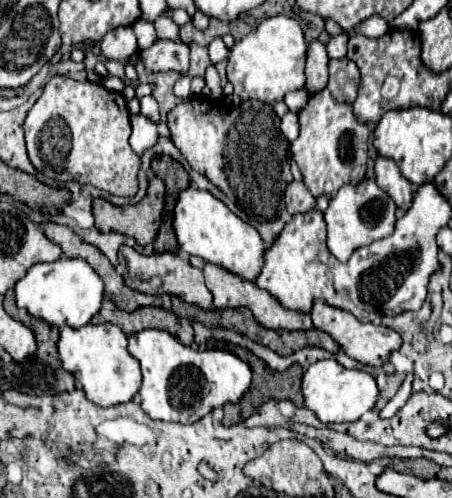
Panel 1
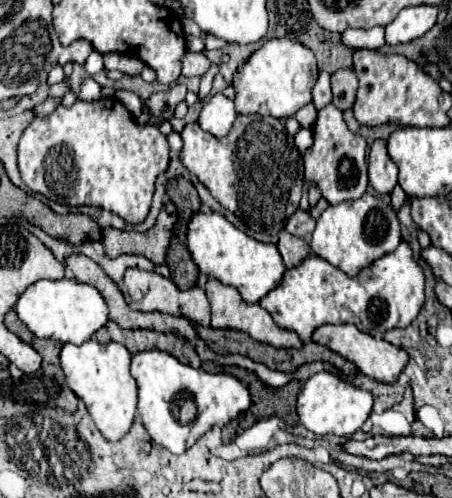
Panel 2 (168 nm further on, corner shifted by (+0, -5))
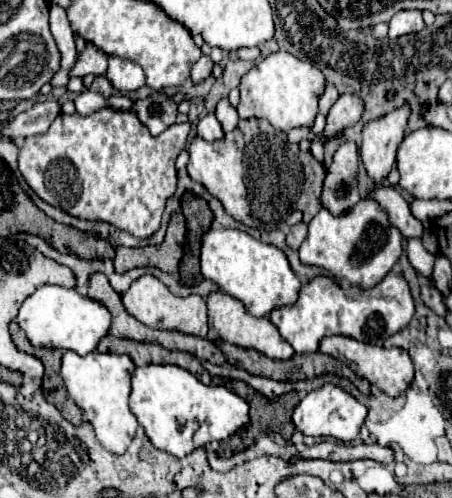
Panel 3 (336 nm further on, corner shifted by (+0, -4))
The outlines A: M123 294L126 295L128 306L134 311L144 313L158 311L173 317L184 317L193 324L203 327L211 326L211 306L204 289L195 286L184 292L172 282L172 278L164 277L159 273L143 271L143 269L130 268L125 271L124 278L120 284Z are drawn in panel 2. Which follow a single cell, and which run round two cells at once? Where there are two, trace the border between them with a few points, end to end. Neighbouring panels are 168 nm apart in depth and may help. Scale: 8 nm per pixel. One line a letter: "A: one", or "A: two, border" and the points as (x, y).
A: one

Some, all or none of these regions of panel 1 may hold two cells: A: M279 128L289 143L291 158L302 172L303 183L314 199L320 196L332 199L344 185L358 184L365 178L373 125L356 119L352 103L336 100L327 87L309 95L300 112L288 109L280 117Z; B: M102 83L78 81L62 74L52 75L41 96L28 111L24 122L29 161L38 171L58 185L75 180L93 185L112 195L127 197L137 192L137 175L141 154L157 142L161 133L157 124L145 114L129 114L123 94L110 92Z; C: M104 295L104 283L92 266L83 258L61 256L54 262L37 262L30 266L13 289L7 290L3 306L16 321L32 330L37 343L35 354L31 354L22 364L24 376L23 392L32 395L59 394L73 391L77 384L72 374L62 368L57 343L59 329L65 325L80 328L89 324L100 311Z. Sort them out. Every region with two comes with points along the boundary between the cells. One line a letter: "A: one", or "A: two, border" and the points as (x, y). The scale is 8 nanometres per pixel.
A: two, border (297, 113), (297, 136), (289, 143)
B: two, border (131, 115), (129, 117), (130, 132), (128, 143), (131, 149), (139, 155)
C: two, border (13, 289), (14, 301), (19, 307), (23, 307), (39, 319), (52, 323), (58, 329)

